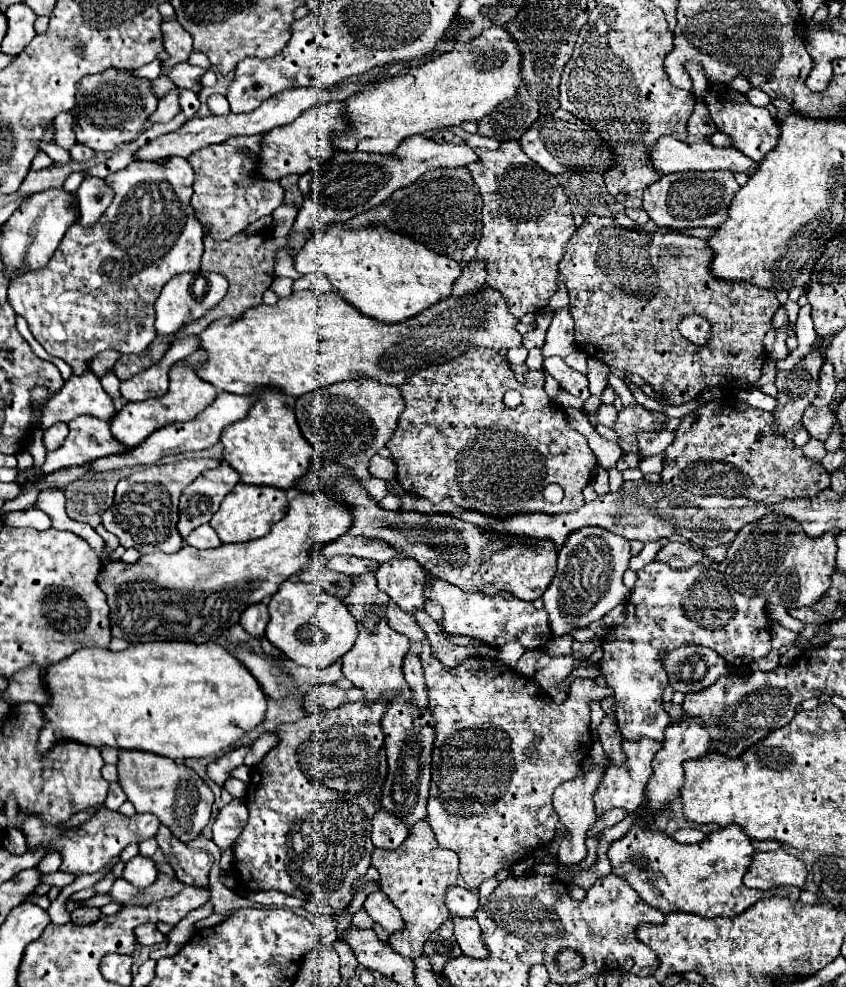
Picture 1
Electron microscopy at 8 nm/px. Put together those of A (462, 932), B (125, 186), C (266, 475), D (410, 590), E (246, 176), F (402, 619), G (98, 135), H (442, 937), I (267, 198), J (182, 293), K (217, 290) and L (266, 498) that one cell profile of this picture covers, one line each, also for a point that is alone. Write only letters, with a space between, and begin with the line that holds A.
A
B
C
D
E I
F
G
H
J K
L

